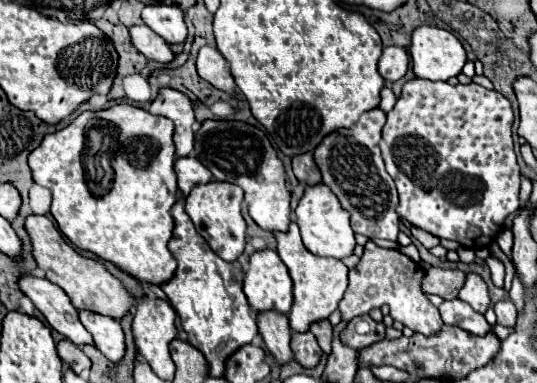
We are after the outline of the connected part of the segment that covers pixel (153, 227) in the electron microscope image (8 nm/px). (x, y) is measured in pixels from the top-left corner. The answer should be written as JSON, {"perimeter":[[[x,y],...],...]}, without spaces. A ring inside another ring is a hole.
{"perimeter":[[[116,103],[116,105],[112,105],[112,107],[108,107],[108,109],[102,109],[102,111],[98,111],[98,113],[96,113],[96,111],[84,111],[84,113],[80,113],[80,115],[78,115],[78,117],[76,117],[76,119],[74,119],[74,121],[72,121],[72,123],[70,123],[70,125],[66,125],[66,127],[64,127],[64,129],[60,129],[60,131],[56,131],[56,133],[50,133],[50,135],[46,135],[46,137],[44,137],[44,139],[42,139],[42,143],[40,143],[40,147],[36,147],[36,151],[32,151],[32,155],[28,155],[28,165],[30,165],[30,169],[32,169],[32,177],[34,177],[34,181],[36,181],[36,183],[38,183],[38,185],[42,185],[42,187],[48,187],[48,189],[50,189],[50,191],[52,191],[52,209],[50,209],[50,213],[52,213],[52,217],[54,217],[54,219],[56,219],[56,223],[58,223],[58,229],[60,229],[60,231],[62,231],[62,233],[64,233],[64,235],[66,235],[66,237],[68,237],[68,239],[70,239],[70,241],[72,241],[72,243],[74,243],[74,245],[76,245],[76,247],[78,247],[78,249],[82,249],[82,251],[90,251],[90,253],[94,253],[94,255],[96,255],[96,257],[100,257],[100,259],[106,259],[106,261],[112,261],[112,263],[114,263],[114,265],[116,265],[116,267],[120,267],[120,269],[122,269],[122,271],[126,271],[126,273],[130,273],[130,275],[134,275],[134,277],[136,277],[136,279],[142,279],[142,281],[148,281],[148,283],[156,283],[156,285],[160,285],[160,283],[164,283],[164,281],[168,281],[168,279],[170,279],[170,277],[172,277],[172,275],[174,275],[174,271],[176,271],[176,261],[174,261],[174,257],[172,257],[172,253],[170,253],[170,251],[168,251],[168,247],[166,247],[166,245],[168,245],[168,241],[170,241],[170,237],[172,237],[172,227],[174,227],[174,219],[172,219],[172,215],[170,215],[170,207],[172,207],[172,205],[174,205],[174,203],[176,203],[176,195],[178,195],[178,185],[176,185],[176,179],[174,179],[174,161],[176,161],[176,153],[174,153],[174,143],[172,143],[172,133],[174,133],[174,125],[172,125],[172,121],[170,121],[170,119],[164,119],[164,117],[160,117],[160,115],[152,115],[152,113],[148,113],[148,111],[144,111],[144,109],[140,109],[140,107],[134,107],[134,105],[128,105],[128,103]],[[98,113],[120,113],[120,137],[124,137],[124,141],[120,141],[120,143],[122,143],[122,149],[120,149],[120,157],[118,157],[118,161],[116,161],[116,166],[112,166],[112,169],[113,169],[113,171],[114,171],[114,175],[113,175],[113,183],[112,183],[112,189],[110,189],[110,191],[108,191],[108,193],[106,193],[106,195],[102,195],[102,197],[96,197],[96,195],[94,195],[94,193],[90,193],[90,189],[88,189],[88,185],[86,185],[86,179],[84,179],[84,167],[82,167],[82,149],[84,149],[84,143],[86,143],[86,133],[88,133],[88,129],[90,129],[90,127],[92,127],[92,125],[96,125],[96,121],[100,121],[100,119],[98,119]],[[140,143],[142,143],[142,147],[146,147],[146,145],[148,145],[148,153],[150,153],[150,159],[148,159],[148,163],[146,163],[146,165],[136,165],[136,163],[134,163],[134,161],[132,161],[132,159],[130,159],[130,153],[132,153],[132,151],[134,151],[134,149],[136,149],[136,147],[138,147],[138,145],[140,145]]]}

